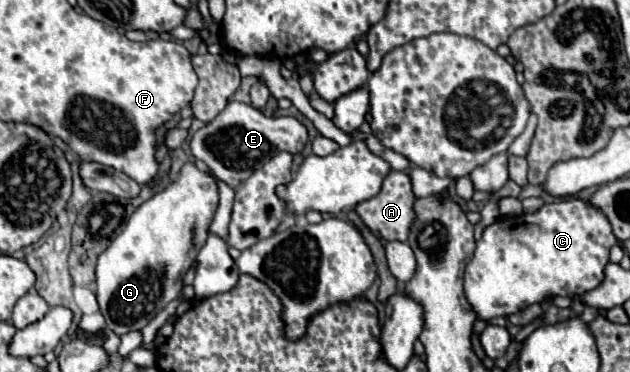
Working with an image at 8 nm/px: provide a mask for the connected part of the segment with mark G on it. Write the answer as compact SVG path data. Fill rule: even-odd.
M188 162L182 166L180 176L170 182L164 190L156 192L142 206L134 210L128 220L126 230L100 254L96 266L96 282L98 282L98 304L100 312L106 318L106 324L118 336L142 330L170 300L174 300L182 290L182 278L194 262L204 238L206 230L214 218L218 208L218 184L210 170L202 172L196 164Z

